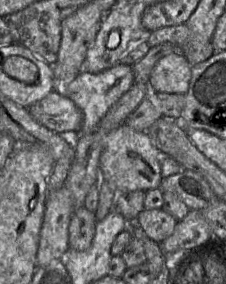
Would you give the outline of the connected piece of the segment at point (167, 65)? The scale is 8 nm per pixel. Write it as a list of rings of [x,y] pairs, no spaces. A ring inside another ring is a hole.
[[[179,51],[164,56],[150,73],[148,85],[151,92],[186,95],[191,81],[191,67]]]

